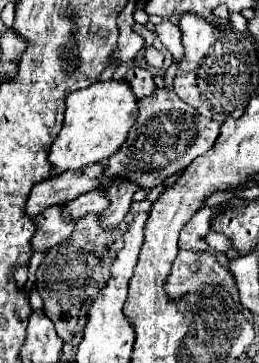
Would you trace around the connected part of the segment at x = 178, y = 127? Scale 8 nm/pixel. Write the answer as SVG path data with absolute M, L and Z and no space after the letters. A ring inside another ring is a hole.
M162 73L156 75L156 93L138 101L138 107L142 113L138 115L134 129L130 129L126 145L106 161L106 177L100 189L106 189L112 177L126 177L136 181L142 189L152 189L166 177L186 169L198 155L206 153L220 135L220 123L202 117L196 107L180 101L180 97L166 87Z

